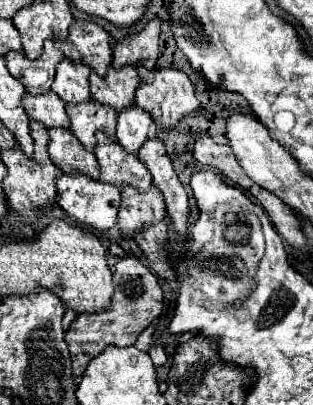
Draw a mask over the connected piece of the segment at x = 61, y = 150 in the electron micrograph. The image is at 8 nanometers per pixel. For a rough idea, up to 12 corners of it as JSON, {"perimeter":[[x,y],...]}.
{"perimeter":[[53,127],[47,145],[63,173],[99,175],[93,151],[71,129]]}

